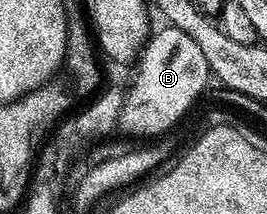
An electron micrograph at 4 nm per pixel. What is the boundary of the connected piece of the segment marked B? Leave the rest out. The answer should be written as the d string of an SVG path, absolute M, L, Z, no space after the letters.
M163 26L164 28L160 28L151 33L148 37L148 43L144 45L139 57L138 57L138 65L140 64L140 69L136 72L136 77L132 80L132 86L124 92L124 105L120 108L120 119L118 121L118 128L121 133L127 134L129 137L134 138L134 136L152 136L148 138L156 138L161 134L168 134L172 131L171 128L175 126L176 123L179 122L180 119L183 118L184 115L187 114L188 111L192 108L192 103L195 102L196 99L199 98L200 95L204 92L204 87L207 86L208 80L210 81L210 73L208 71L208 67L206 66L206 58L202 55L201 48L198 47L198 42L194 42L194 38L190 38L190 34L186 34L182 30L178 30L177 28L171 26Z

